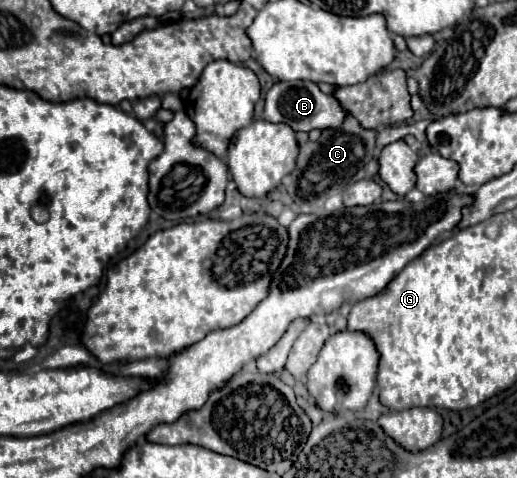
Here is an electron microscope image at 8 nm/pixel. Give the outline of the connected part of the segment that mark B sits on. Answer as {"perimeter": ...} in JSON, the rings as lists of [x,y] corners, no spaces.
{"perimeter":[[[295,80],[295,82],[277,82],[265,96],[265,120],[269,122],[285,122],[289,124],[295,132],[309,132],[313,128],[325,130],[325,128],[339,128],[347,112],[341,108],[341,104],[329,96],[323,94],[317,84],[305,82],[305,80]]]}

